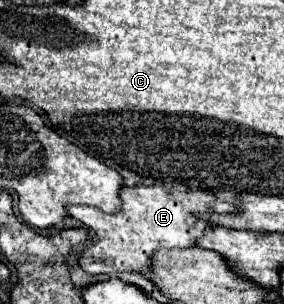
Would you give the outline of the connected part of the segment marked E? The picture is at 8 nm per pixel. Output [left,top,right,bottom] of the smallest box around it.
[69,186,239,274]

